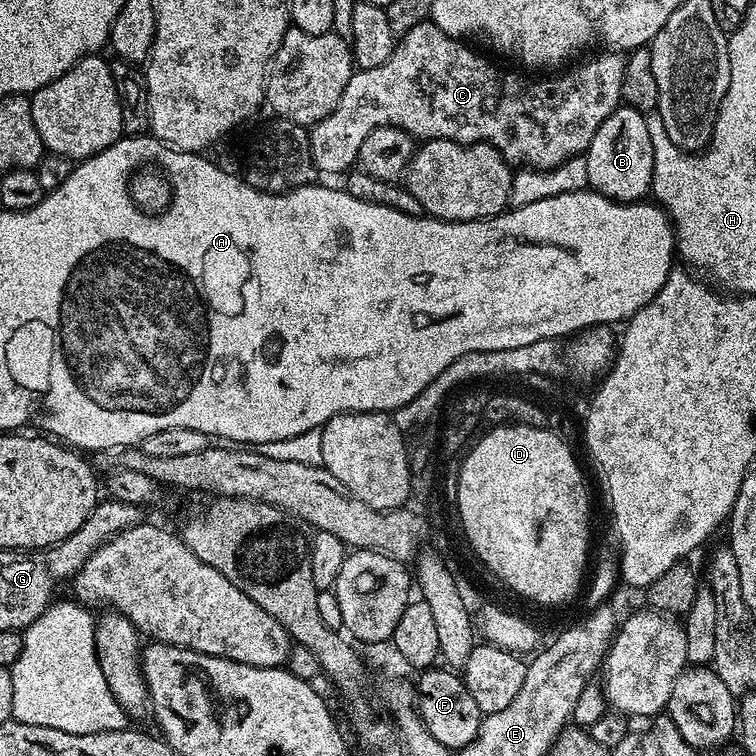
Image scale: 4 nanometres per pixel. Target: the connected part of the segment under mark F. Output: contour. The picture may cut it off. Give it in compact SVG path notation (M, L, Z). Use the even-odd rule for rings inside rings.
M433 666L419 673L420 681L414 687L414 703L426 730L442 742L442 746L459 750L470 746L474 738L478 738L480 723L484 721L485 713L478 710L478 702L466 690L463 679L455 671L444 666Z

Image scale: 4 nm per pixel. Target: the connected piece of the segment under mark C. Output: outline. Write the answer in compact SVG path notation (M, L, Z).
M427 19L397 39L396 48L385 64L353 71L346 90L342 90L342 98L338 98L338 106L326 118L311 125L308 141L317 173L329 172L332 176L347 173L359 161L363 140L378 126L401 128L420 142L453 140L459 144L493 144L513 166L553 168L587 153L594 134L598 134L598 126L610 118L614 109L621 107L625 57L619 51L608 50L603 53L605 56L596 56L585 64L577 63L572 66L577 68L569 67L563 74L553 75L556 76L553 80L527 80L503 72L472 48L475 47L471 43L456 40Z

